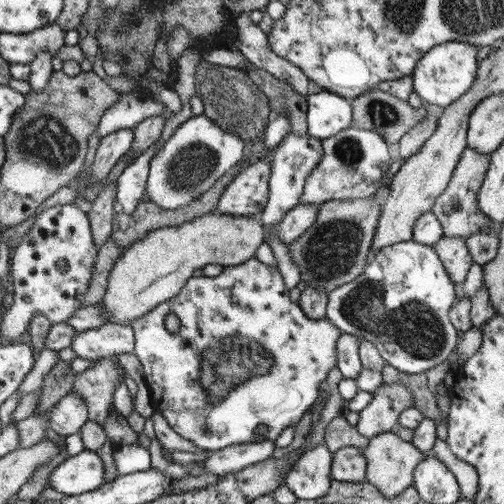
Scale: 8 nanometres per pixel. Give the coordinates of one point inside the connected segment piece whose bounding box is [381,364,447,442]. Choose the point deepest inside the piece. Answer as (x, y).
(421, 400)

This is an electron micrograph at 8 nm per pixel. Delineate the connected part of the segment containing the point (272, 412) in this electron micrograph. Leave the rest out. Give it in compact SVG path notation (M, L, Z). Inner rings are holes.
M255 258L247 260L245 264L237 264L237 266L229 266L229 268L223 268L223 272L215 278L207 278L207 276L201 276L201 278L189 278L187 284L183 284L181 292L167 300L167 302L161 302L157 308L153 308L151 312L143 314L141 318L133 320L129 326L133 328L133 334L135 334L135 348L133 348L133 354L139 358L141 366L143 366L143 372L145 372L145 384L151 392L151 404L153 404L153 410L167 422L167 426L179 434L181 438L189 440L193 444L193 448L197 450L203 450L203 452L217 452L221 448L229 448L229 446L235 446L235 444L257 444L261 440L277 440L277 436L281 436L281 430L285 430L287 426L295 426L295 422L301 418L301 414L305 410L311 408L311 404L315 404L317 400L317 390L323 386L323 380L325 380L325 374L329 368L337 366L337 352L335 352L335 344L339 340L339 328L323 318L323 320L311 320L311 318L305 318L305 314L301 312L299 304L291 304L289 302L289 290L283 282L283 276L263 264L259 264ZM167 314L173 314L177 320L179 320L179 330L177 334L171 334L165 330L163 326L163 320Z

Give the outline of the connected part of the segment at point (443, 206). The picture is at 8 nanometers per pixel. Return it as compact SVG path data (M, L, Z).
M473 148L463 150L447 188L441 192L441 196L435 198L435 204L431 208L431 212L437 216L437 220L443 226L443 236L467 236L469 238L479 232L497 236L497 224L477 206L477 194L483 186L487 170L489 170L489 158L491 158L489 154L481 154Z

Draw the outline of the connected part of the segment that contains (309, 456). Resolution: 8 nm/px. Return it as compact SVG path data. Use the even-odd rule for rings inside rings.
M323 444L305 452L293 468L287 472L285 486L297 496L297 500L317 500L327 494L333 468L333 450Z

